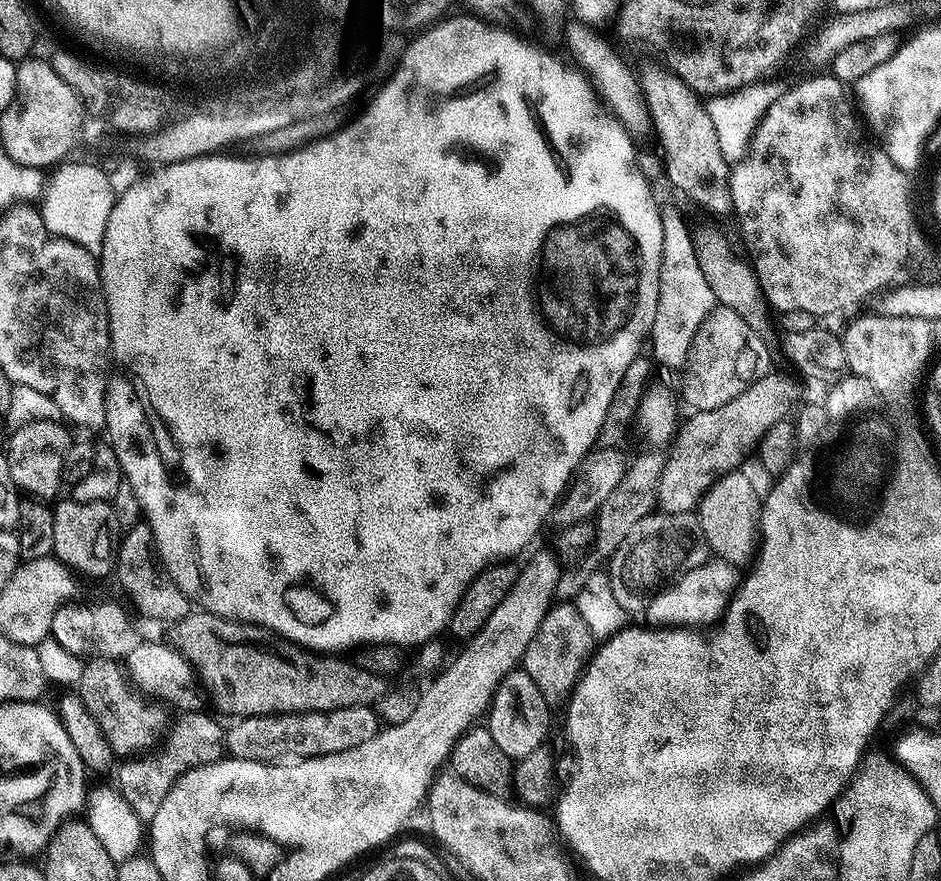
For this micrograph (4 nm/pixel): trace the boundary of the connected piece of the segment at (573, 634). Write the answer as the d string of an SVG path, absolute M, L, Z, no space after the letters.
M553 603L551 610L542 618L538 634L530 642L522 661L522 671L534 678L542 698L549 706L563 705L580 681L594 651L594 639L590 627L576 609L575 603Z

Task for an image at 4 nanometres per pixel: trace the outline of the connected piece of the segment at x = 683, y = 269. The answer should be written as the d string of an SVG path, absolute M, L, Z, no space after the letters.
M661 207L660 218L662 220L662 260L660 262L660 285L658 286L658 310L654 314L652 331L650 333L650 348L652 352L668 368L683 369L685 361L688 360L690 342L698 326L717 307L717 301L712 290L706 282L699 260L696 257L696 245L693 235L688 234L688 226L680 217L676 208Z

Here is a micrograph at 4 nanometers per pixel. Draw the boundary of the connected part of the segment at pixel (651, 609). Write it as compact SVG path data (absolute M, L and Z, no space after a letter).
M719 558L709 559L708 563L698 566L698 570L690 570L682 579L677 580L654 602L650 602L648 609L642 616L649 625L660 630L674 628L686 628L689 630L699 629L701 626L712 626L719 621L728 608L728 603L736 595L737 588L742 583L742 576L737 565L727 564Z

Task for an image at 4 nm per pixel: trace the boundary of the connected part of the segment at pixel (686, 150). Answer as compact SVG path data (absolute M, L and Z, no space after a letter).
M660 64L642 65L638 68L638 77L649 114L652 115L654 136L664 147L664 166L668 170L668 178L696 203L712 212L727 213L732 206L728 193L730 161L722 158L718 134L714 134L714 122L710 122L705 101L672 69Z

